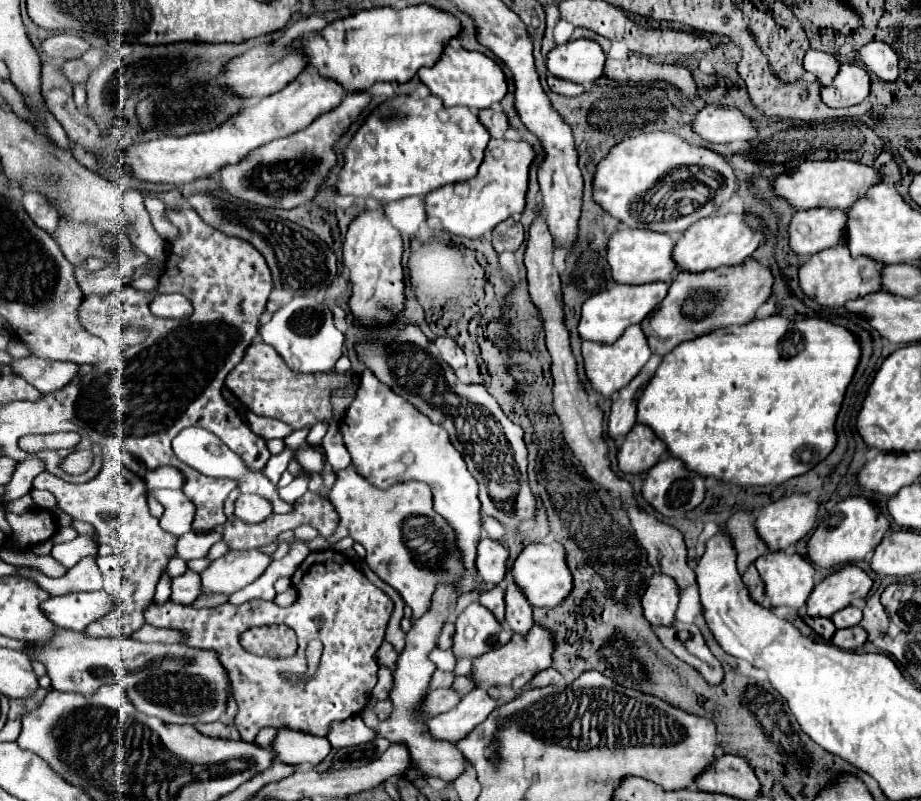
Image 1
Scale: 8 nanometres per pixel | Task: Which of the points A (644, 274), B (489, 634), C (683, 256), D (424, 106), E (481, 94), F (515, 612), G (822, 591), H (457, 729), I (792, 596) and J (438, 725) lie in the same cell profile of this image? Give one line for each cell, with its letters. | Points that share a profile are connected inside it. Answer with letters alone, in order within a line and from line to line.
A
B
C
D
E
F
G
H J
I

